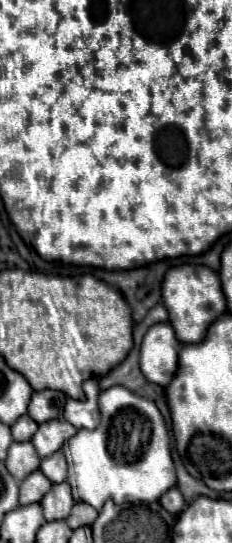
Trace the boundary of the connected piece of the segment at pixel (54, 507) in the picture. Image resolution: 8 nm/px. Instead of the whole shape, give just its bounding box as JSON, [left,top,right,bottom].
[41,483,73,521]

